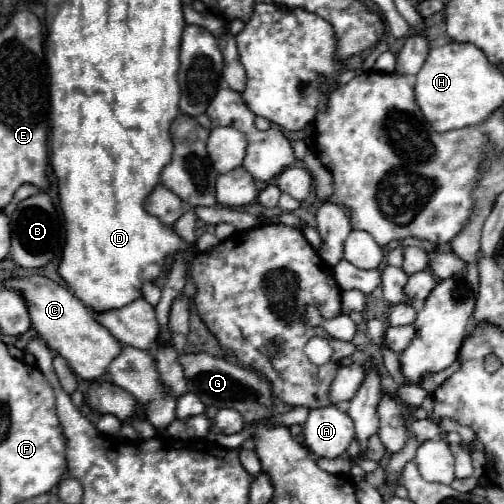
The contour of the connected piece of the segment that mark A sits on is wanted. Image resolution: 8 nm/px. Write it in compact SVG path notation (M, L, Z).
M336 405L310 411L304 423L304 443L316 457L334 459L346 453L354 439L352 419Z

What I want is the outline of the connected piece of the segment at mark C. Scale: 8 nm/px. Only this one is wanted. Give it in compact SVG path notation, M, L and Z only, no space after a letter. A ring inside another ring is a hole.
M30 275L30 277L8 277L2 281L2 287L10 287L12 291L22 291L22 297L26 299L26 307L30 311L30 321L32 321L32 327L38 331L38 335L46 341L46 345L56 351L58 355L62 355L66 359L66 363L70 365L70 369L86 379L86 381L92 381L92 379L100 379L104 377L110 361L122 351L120 343L106 331L104 325L100 325L94 317L92 317L92 311L64 285L44 277L44 275Z

